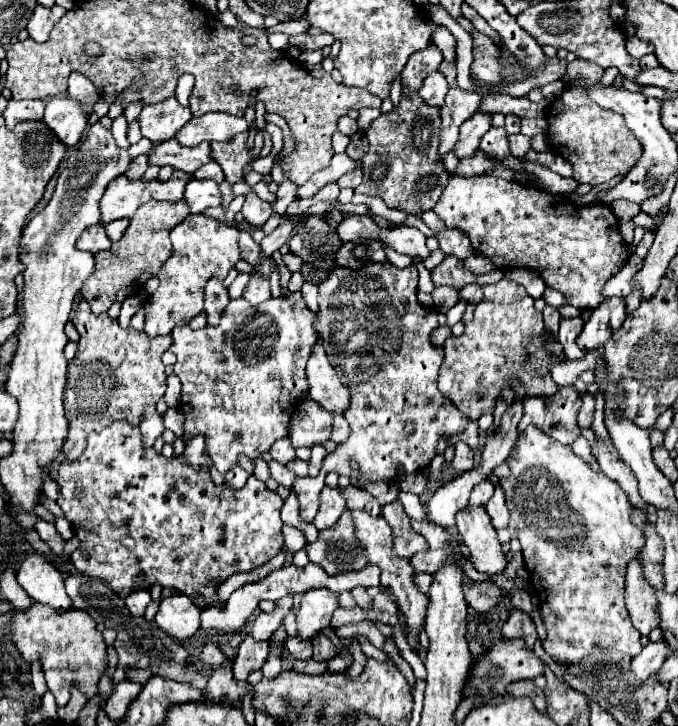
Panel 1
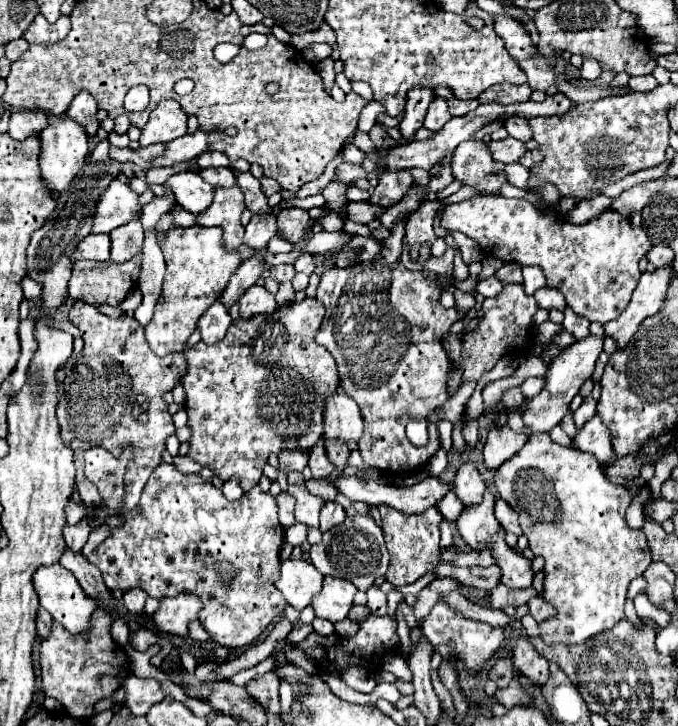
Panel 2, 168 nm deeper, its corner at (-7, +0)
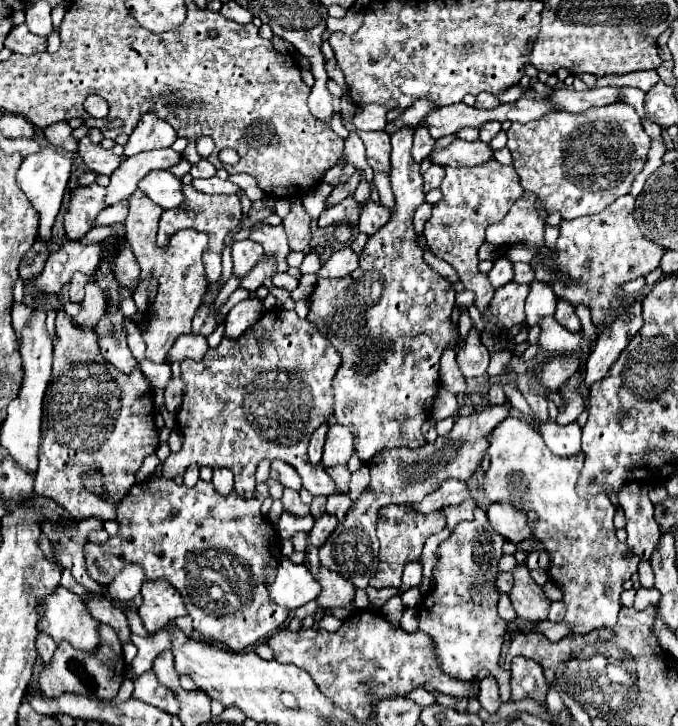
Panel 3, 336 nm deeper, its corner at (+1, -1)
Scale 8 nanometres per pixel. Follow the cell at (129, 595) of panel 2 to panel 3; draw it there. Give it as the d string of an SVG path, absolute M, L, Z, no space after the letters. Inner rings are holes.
M125 566L121 574L107 586L107 596L115 602L129 602L133 600L143 586L145 574L139 566Z

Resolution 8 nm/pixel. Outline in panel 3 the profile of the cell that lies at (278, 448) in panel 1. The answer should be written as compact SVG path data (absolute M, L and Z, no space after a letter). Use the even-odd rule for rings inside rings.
M273 460L271 462L271 478L279 480L283 486L289 486L293 490L301 488L301 478L297 476L297 470L283 460Z

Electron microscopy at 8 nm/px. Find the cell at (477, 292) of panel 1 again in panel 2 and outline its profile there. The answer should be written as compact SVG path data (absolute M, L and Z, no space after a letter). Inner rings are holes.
M493 275L489 279L483 279L477 283L477 291L483 295L483 297L497 297L503 289L503 283Z

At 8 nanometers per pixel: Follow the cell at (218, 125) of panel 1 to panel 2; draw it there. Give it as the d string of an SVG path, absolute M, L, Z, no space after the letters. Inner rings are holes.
M201 129L193 135L183 135L179 139L169 141L169 145L165 145L165 153L157 159L153 159L153 167L171 167L183 161L191 161L197 155L201 155L207 149L207 133L203 133Z

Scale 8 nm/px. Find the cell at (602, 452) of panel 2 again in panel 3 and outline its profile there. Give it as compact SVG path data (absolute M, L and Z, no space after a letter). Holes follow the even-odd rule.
M557 422L541 424L541 436L549 450L557 456L571 456L581 452L581 426L577 422L559 426Z

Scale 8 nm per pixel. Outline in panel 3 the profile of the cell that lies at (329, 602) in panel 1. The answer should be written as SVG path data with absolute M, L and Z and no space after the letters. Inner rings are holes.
M316 547L309 548L306 557L313 578L323 588L323 592L317 596L319 608L337 608L337 606L349 604L355 596L355 586L349 580L345 580L343 576L333 574L333 572L325 570L323 566L319 566L318 549Z

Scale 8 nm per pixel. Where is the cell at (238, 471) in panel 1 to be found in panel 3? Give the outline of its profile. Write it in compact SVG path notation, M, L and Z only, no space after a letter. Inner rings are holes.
M225 468L213 470L213 480L211 482L213 482L215 490L221 496L225 496L225 494L229 494L233 490L233 472L231 470L225 470Z

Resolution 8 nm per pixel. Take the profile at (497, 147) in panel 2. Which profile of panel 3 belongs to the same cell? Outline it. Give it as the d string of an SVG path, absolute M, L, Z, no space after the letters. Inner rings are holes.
M453 140L451 146L433 152L431 160L439 166L477 166L493 158L493 148L487 142Z

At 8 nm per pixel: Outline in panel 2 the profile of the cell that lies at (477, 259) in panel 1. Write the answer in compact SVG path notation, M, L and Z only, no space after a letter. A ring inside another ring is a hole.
M507 263L507 265L501 267L495 275L497 275L503 283L523 283L521 267L519 267L517 263Z

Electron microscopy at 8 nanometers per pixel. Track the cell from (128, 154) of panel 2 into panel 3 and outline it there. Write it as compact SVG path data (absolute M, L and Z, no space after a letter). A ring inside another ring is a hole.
M89 136L79 140L79 156L83 158L83 162L97 174L107 174L111 176L117 166L121 164L121 160L125 160L123 156L117 156L109 150L105 150L101 144L93 144Z

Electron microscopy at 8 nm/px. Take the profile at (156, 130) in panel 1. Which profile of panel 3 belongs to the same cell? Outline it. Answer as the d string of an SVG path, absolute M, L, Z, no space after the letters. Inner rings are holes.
M147 112L135 126L129 142L125 144L125 156L133 156L153 148L167 148L177 140L177 132L155 112Z

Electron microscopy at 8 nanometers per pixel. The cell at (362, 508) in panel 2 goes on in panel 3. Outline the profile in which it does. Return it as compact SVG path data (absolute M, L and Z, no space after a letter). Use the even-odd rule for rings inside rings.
M335 494L335 496L329 496L327 498L327 512L337 516L339 520L345 520L349 508L351 508L351 498L347 494Z

